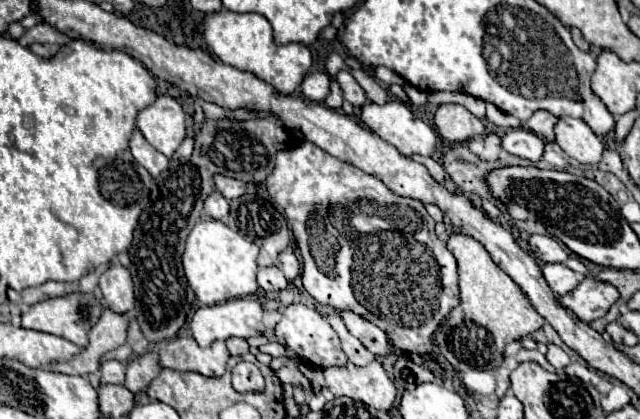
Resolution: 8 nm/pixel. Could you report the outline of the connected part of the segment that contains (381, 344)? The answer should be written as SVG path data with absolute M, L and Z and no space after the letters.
M341 311L341 319L343 319L343 323L347 325L347 329L349 329L373 355L379 355L379 357L389 355L389 349L391 349L389 339L387 339L387 335L385 335L379 327L375 327L373 323L365 321L363 317L359 317L359 315L351 313L351 311Z

